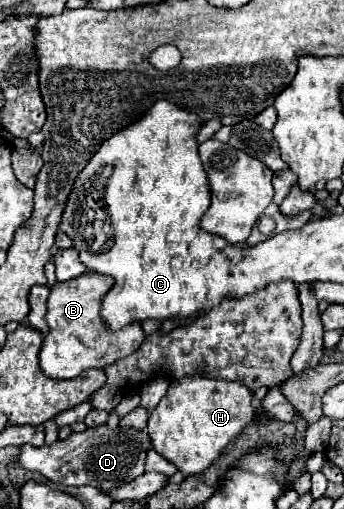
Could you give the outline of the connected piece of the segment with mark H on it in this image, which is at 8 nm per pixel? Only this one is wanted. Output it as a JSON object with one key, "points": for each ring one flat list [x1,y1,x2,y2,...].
{"points":[[186,378,170,384,166,396,150,412,146,430,152,440,152,448,166,460,172,460,178,472,188,478,202,474,210,464,214,464,228,444,232,444,242,430,252,424,254,416,252,394,238,380]]}

